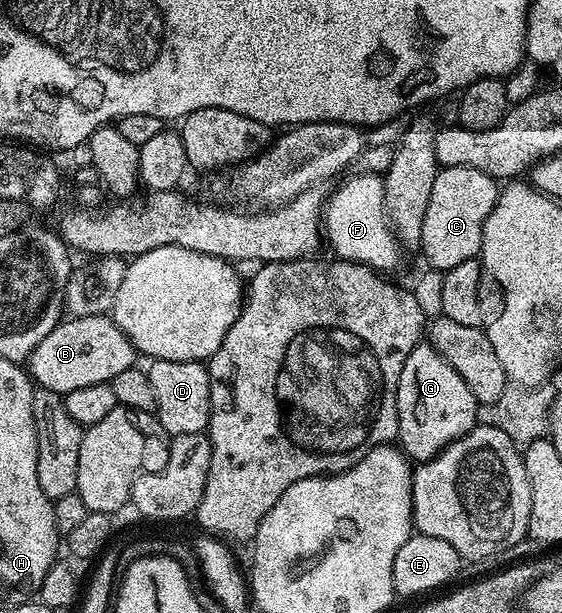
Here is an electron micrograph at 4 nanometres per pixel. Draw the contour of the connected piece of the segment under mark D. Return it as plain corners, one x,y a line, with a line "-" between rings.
152,359
146,373
153,385
153,393
157,396
154,414
158,426
160,423
168,431
168,436
206,432
211,416
211,382
206,362

